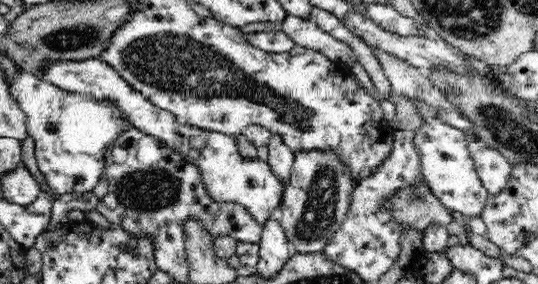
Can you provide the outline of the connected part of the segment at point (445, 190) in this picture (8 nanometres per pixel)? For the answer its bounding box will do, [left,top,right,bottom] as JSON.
[409,98,490,219]

